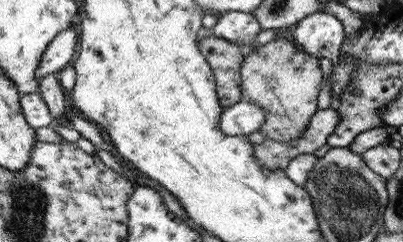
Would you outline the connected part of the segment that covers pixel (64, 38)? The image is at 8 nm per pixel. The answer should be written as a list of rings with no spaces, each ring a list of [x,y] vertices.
[[[73,27],[59,31],[47,44],[45,51],[43,51],[40,57],[34,73],[35,81],[39,81],[48,73],[60,72],[69,63],[69,59],[73,57],[75,43],[77,43],[77,36]]]

